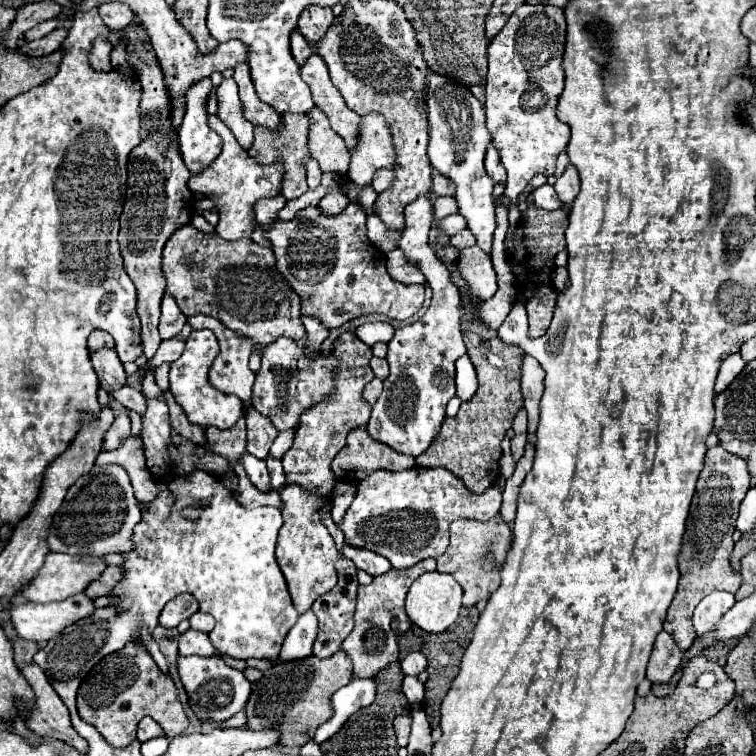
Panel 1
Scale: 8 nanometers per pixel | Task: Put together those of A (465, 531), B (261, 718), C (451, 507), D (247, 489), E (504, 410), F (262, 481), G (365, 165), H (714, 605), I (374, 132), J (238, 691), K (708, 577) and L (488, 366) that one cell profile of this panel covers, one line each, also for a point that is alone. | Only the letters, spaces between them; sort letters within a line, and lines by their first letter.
A
B
C
D
E L
F
G I
H
J
K

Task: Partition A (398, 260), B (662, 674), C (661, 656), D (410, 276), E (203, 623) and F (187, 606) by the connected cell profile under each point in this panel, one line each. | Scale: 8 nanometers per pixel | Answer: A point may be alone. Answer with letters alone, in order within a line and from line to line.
A D
B C
E
F

